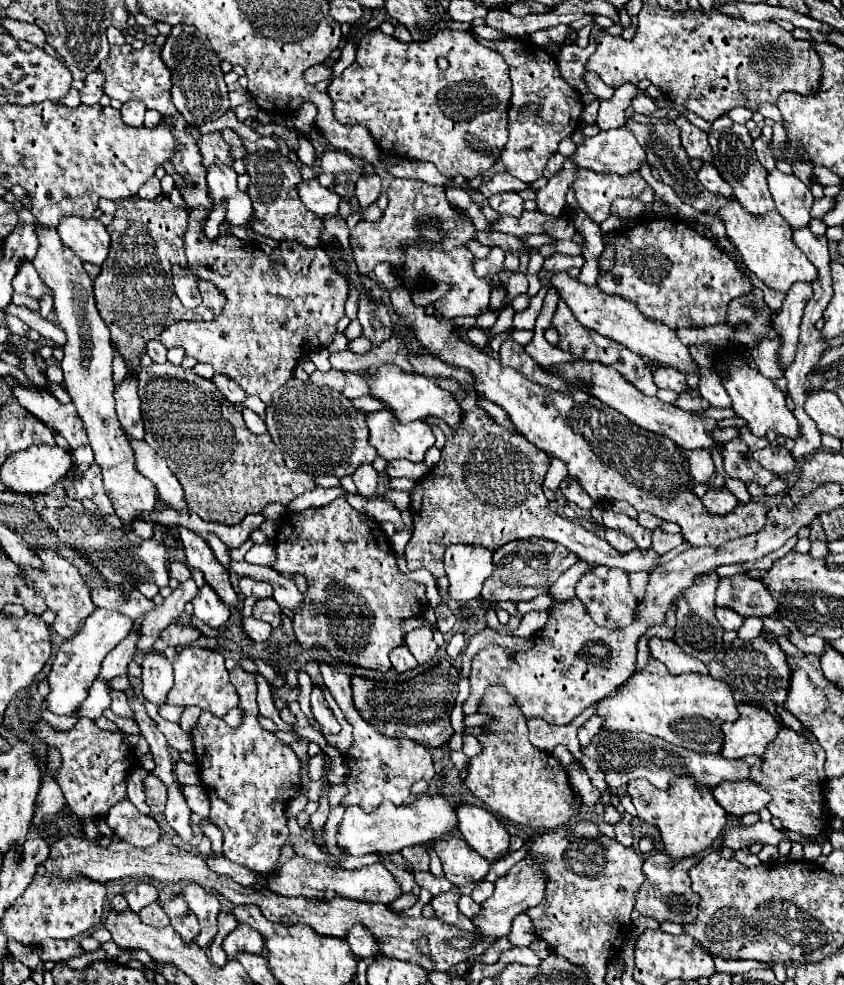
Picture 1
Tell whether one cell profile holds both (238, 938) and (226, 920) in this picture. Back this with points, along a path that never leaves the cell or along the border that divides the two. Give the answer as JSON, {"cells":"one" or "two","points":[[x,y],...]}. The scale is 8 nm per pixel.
{"cells":"two","points":[[223,943],[225,937],[227,937],[227,935],[233,929],[236,929],[236,924]]}

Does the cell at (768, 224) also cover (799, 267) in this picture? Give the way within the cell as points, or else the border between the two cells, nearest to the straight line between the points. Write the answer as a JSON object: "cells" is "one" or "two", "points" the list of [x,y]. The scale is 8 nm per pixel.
{"cells":"one","points":[[799,266]]}

